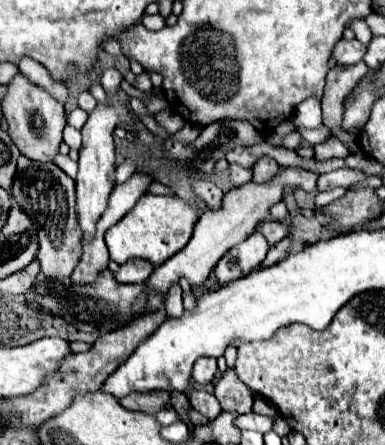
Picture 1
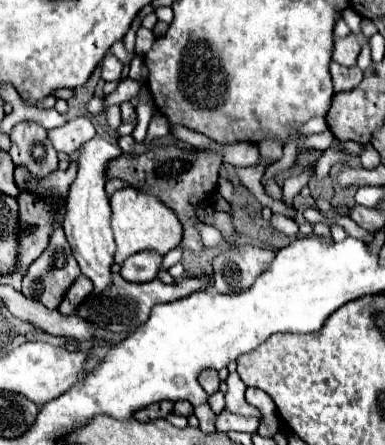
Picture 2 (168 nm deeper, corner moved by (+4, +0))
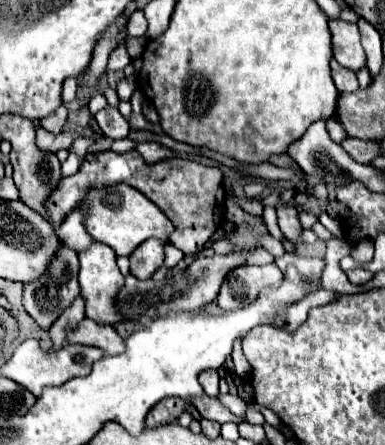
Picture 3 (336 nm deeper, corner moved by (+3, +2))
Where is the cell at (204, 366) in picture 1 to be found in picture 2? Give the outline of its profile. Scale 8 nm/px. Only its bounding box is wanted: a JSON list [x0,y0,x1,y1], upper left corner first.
[199,370,219,394]

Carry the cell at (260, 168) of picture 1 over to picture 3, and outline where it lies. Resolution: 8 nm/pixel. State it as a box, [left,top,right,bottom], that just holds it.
[276,204,302,244]

